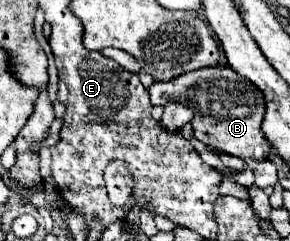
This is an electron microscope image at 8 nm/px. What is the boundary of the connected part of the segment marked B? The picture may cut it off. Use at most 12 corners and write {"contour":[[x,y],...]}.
{"contour":[[216,66],[150,86],[192,108],[194,138],[250,168],[268,160],[264,96]]}

